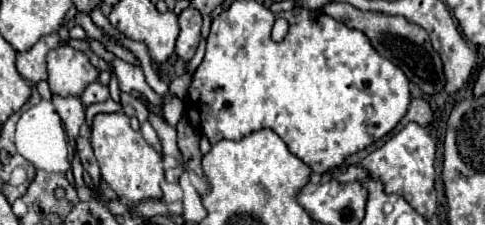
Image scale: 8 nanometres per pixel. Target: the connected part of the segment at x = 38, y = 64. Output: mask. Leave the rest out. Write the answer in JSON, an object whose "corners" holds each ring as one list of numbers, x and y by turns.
{"corners":[[49,33,45,37,41,37,31,49,27,49,25,53,17,53,17,71,21,73,23,79,37,83,41,79,47,77,47,69,45,69,45,57,51,49,59,47,61,39,57,33]]}

